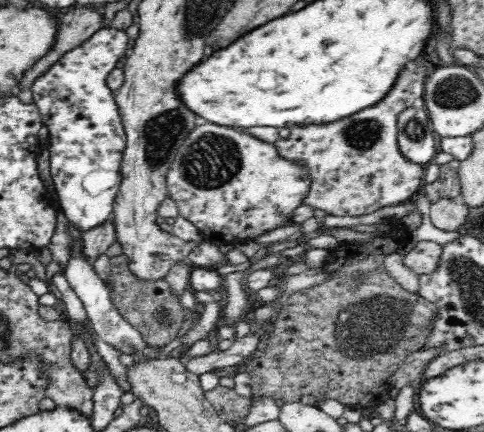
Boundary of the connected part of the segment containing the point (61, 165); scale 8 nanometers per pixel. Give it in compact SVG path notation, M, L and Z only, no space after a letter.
M114 27L99 29L78 47L64 53L29 87L42 125L48 129L45 147L49 151L50 173L55 187L53 195L58 197L60 209L68 221L82 232L102 225L111 217L122 181L121 165L122 155L126 151L126 132L118 104L106 79L114 69L118 69L118 63L126 59L131 46L132 41L128 38L126 30Z

